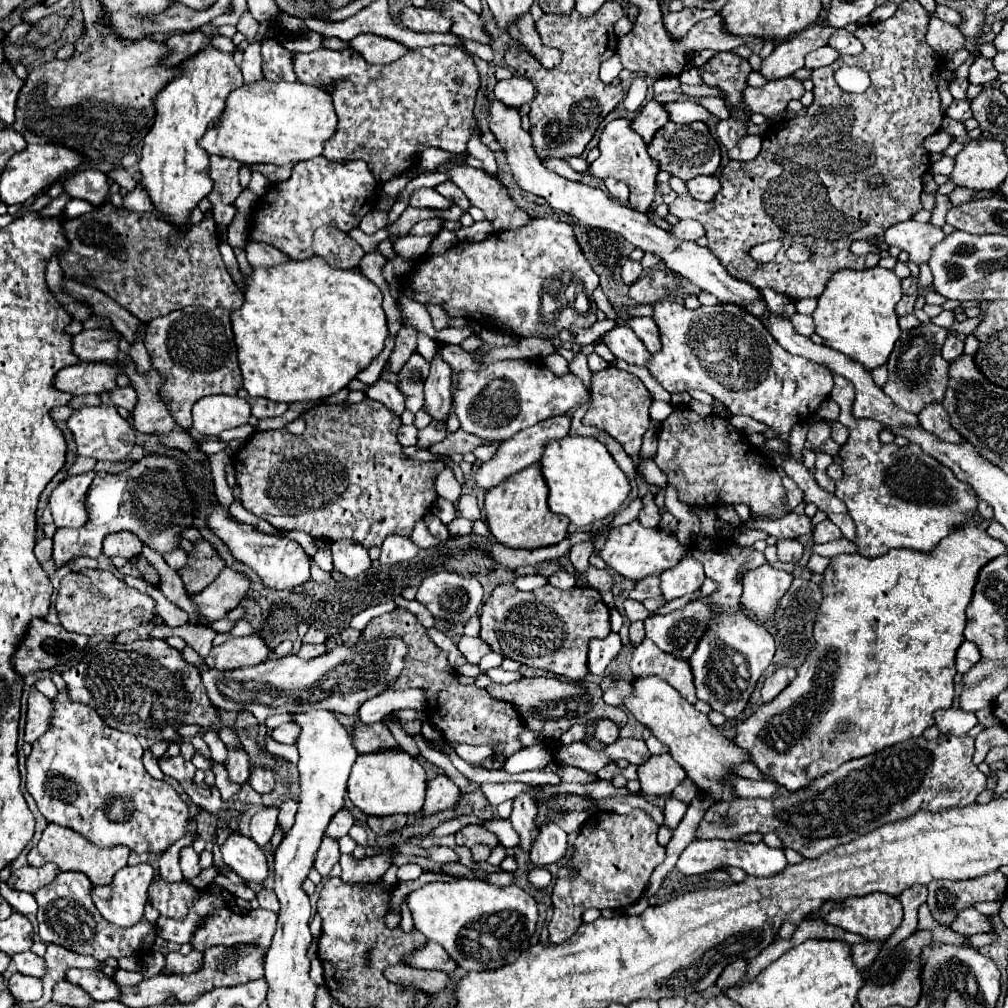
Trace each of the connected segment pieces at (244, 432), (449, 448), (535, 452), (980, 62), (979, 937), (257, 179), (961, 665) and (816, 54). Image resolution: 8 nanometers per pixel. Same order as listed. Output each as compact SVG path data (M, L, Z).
M241 425L241 427L237 427L237 429L229 429L229 431L223 431L221 435L219 435L219 439L221 441L231 441L231 439L243 439L243 441L247 441L249 437L253 437L255 435L255 427L253 425Z
M457 429L455 433L449 433L443 441L435 443L429 451L431 453L441 453L441 455L451 455L451 453L465 455L465 453L471 453L473 449L477 449L479 445L485 445L485 443L487 443L485 439L481 439L477 435L469 435L461 429Z
M561 415L559 419L545 419L545 423L537 423L525 431L519 431L517 435L513 435L511 439L503 441L501 447L497 449L495 457L489 463L483 463L475 475L475 481L481 489L489 491L493 485L501 483L503 479L507 479L509 475L537 463L541 459L541 451L545 451L545 443L551 443L551 439L563 439L563 435L567 435L571 429L571 417L569 415Z
M981 55L969 67L969 83L985 85L985 83L997 79L997 75L999 75L999 71L993 67L993 59L985 59Z
M977 933L977 935L969 935L967 941L969 941L969 945L975 945L975 949L979 949L979 947L989 945L991 941L995 941L995 935L991 935L991 933Z
M253 173L253 179L251 179L251 183L249 183L249 191L253 191L257 197L261 197L261 195L265 195L267 187L269 187L269 181L265 179L265 175Z
M963 641L963 643L961 643L961 647L957 649L957 657L955 657L957 671L959 671L959 673L969 671L969 669L979 661L979 657L981 657L981 653L977 651L977 643Z
M825 45L825 47L821 47L821 49L817 49L817 51L811 51L811 53L807 55L805 67L807 67L807 69L819 69L819 67L825 67L825 65L835 63L837 59L839 59L839 51L833 49L833 47L829 47L829 45Z

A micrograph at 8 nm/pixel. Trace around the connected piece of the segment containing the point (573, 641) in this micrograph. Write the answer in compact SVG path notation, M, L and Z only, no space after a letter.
M507 583L493 589L481 613L481 639L489 643L493 651L501 651L509 659L565 675L573 681L583 681L589 675L589 639L607 637L609 633L609 607L603 603L599 591L591 587L563 591L547 585L537 591L519 591L513 583Z

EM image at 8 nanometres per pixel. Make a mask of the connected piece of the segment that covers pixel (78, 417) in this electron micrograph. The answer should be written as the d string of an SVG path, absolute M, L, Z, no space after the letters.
M99 405L99 407L83 407L73 411L67 421L69 429L77 441L77 453L83 457L93 457L97 461L121 461L135 447L135 429L127 419L123 419L115 405Z

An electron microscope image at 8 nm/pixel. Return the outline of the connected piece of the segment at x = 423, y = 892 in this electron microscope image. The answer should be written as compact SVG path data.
M457 879L453 883L427 883L407 897L415 929L441 943L467 971L487 971L509 965L529 949L537 923L537 901L521 887L497 887L483 879Z

